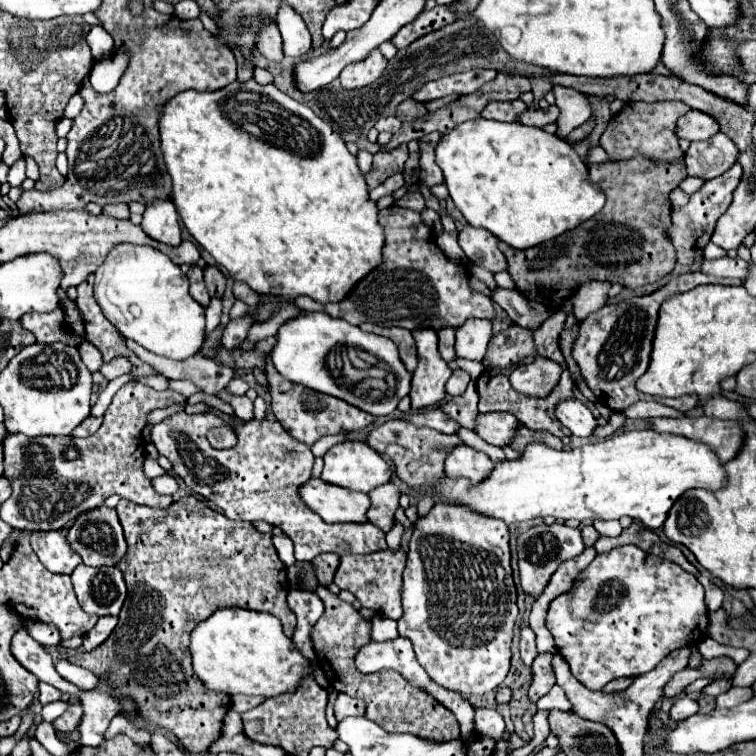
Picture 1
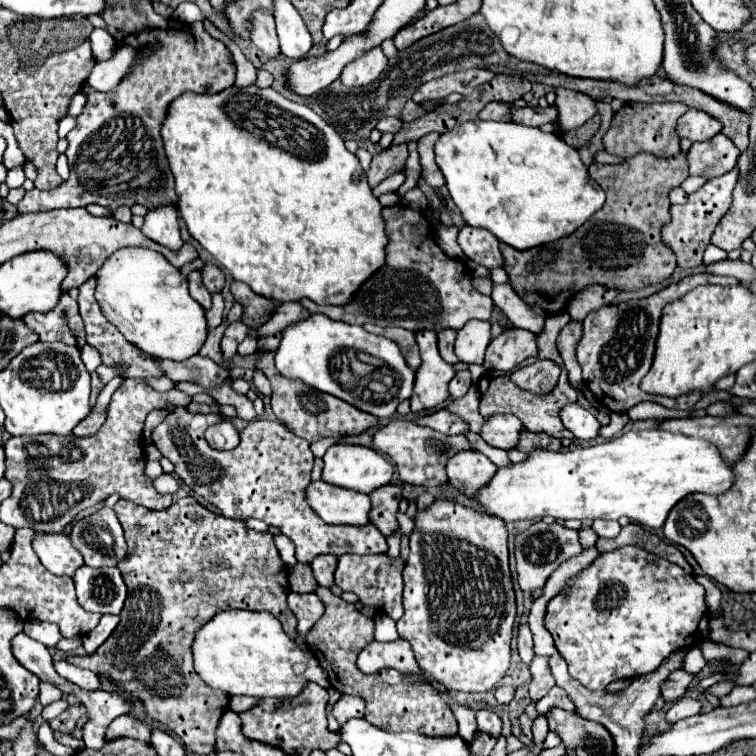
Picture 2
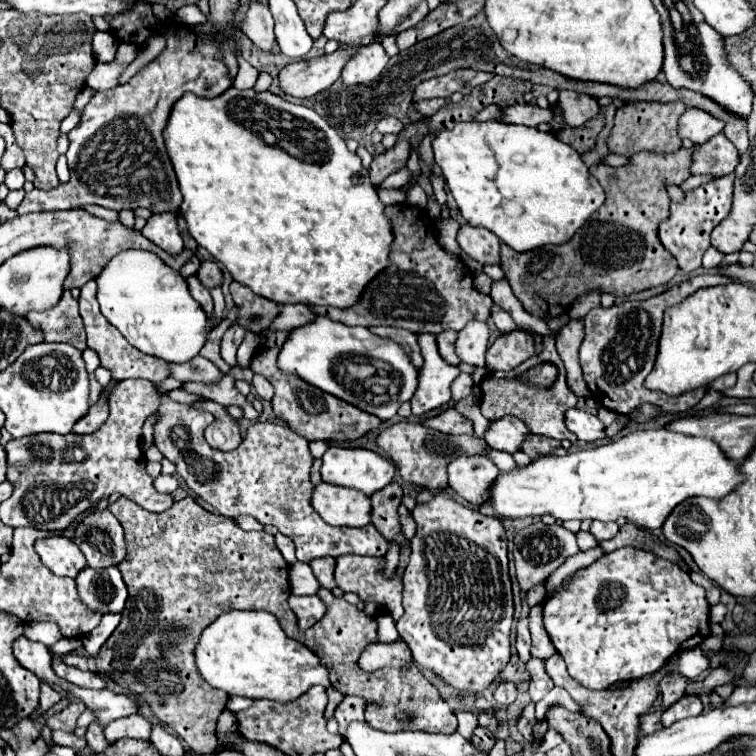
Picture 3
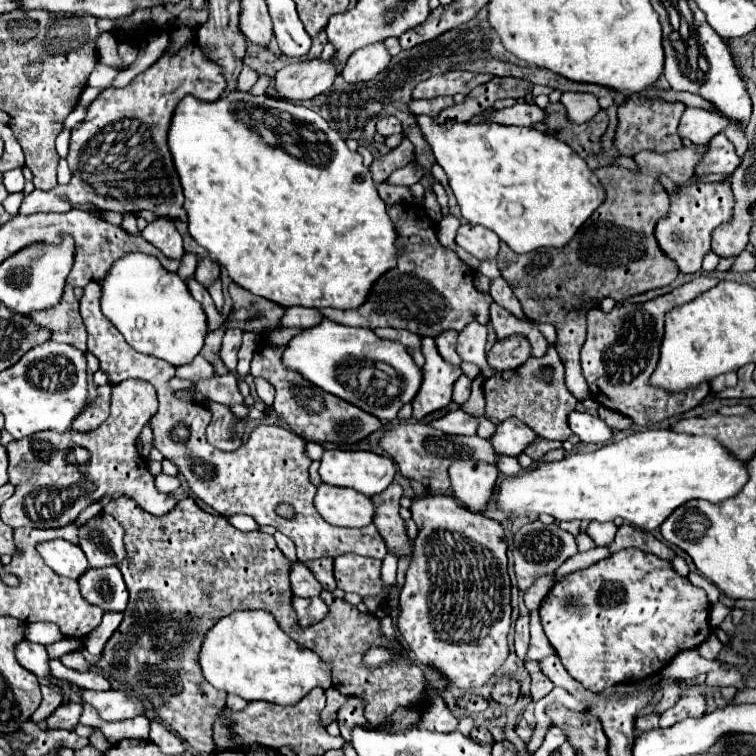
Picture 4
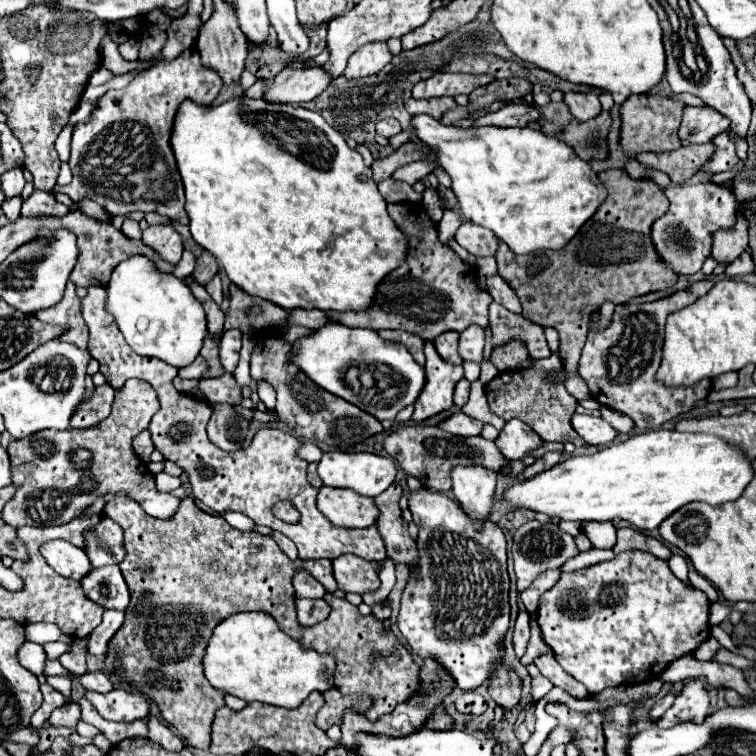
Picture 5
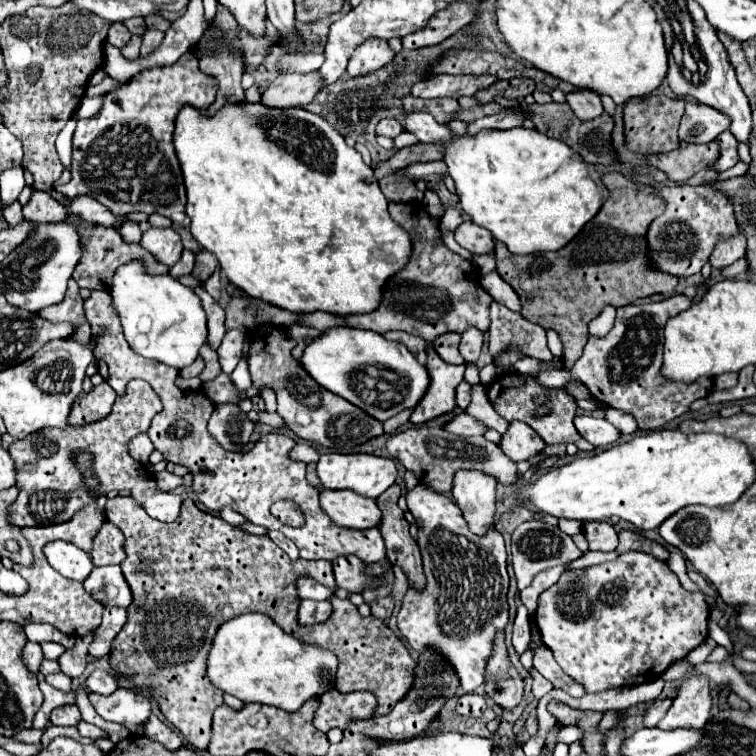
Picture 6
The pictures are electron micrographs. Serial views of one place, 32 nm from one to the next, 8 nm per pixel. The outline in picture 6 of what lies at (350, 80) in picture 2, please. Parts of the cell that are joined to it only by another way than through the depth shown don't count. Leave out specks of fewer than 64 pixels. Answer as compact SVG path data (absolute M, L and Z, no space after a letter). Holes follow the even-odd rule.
M366 40L360 44L360 48L354 50L350 62L348 62L348 76L368 76L380 68L384 68L388 62L392 62L394 52L390 50L388 42L384 40Z

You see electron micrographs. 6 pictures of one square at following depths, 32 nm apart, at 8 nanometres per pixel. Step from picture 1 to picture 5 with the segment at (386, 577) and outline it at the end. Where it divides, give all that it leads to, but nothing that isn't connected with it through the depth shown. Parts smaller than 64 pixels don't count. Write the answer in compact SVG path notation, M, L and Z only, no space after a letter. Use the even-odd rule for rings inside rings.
M344 554L334 560L334 578L338 588L344 592L358 592L364 596L366 592L376 592L380 588L380 562L360 560L360 556Z

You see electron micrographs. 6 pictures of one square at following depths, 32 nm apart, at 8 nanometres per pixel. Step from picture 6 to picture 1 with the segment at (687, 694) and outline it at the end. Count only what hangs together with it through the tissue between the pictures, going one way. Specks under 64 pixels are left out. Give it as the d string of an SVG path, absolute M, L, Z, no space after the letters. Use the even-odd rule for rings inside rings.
M682 694L682 696L678 696L674 700L674 706L670 708L670 718L674 718L674 720L686 720L688 716L692 716L696 712L698 712L698 702L692 700L690 696Z

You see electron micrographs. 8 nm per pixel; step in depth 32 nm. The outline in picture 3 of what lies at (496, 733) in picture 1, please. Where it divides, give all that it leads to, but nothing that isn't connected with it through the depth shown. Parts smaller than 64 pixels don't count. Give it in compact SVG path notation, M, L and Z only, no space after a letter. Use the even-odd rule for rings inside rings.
M480 712L480 714L478 714L478 726L484 728L484 730L488 730L488 732L492 732L492 734L496 734L500 722L498 722L498 718L496 718L494 714L490 714L490 712Z

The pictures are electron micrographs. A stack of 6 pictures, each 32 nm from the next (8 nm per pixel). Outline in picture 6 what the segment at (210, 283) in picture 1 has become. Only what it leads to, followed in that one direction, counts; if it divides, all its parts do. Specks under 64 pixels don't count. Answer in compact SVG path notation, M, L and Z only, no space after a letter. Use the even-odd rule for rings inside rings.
M200 248L200 254L196 256L196 266L192 270L192 276L196 276L196 280L200 280L202 284L212 276L212 272L218 268L218 260L216 256L212 256L208 250Z

